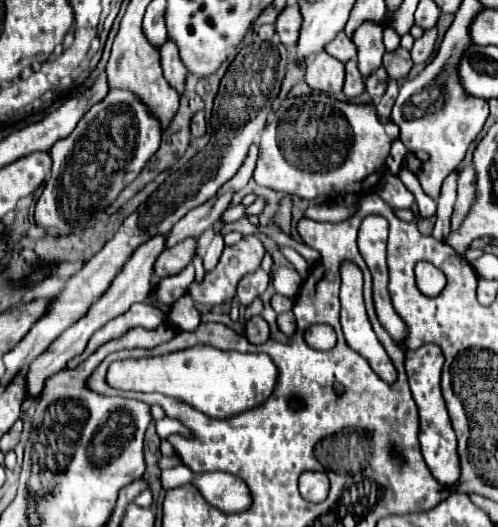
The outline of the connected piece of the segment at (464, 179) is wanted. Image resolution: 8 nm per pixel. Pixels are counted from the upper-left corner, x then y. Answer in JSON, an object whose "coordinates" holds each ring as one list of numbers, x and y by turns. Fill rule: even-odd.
{"coordinates":[[467,165,465,169,461,169,457,177,457,201,451,217,451,229,457,229,461,225,461,219,465,219,473,195,475,195,475,171,473,165]]}

